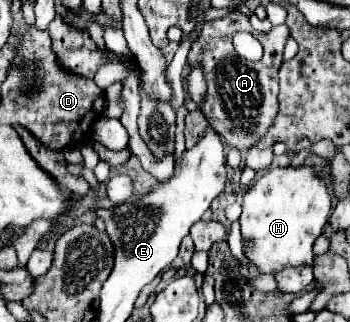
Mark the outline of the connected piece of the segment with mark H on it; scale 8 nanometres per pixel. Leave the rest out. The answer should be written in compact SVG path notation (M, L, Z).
M279 165L269 169L263 177L259 177L243 195L243 213L239 217L243 241L249 243L245 255L251 263L255 263L261 273L275 273L285 265L311 265L313 263L313 241L323 233L331 213L331 185L325 177L321 177L313 165Z

